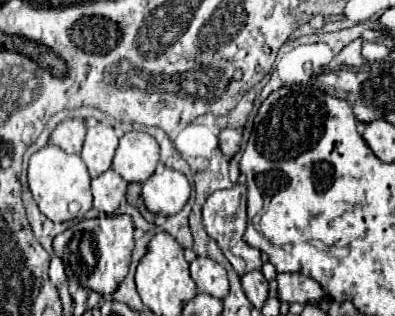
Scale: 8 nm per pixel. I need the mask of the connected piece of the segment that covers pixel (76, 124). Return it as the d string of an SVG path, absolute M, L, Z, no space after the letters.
M70 118L70 120L62 120L56 126L56 130L50 136L50 142L68 154L80 154L82 144L84 144L84 136L86 136L84 120Z

